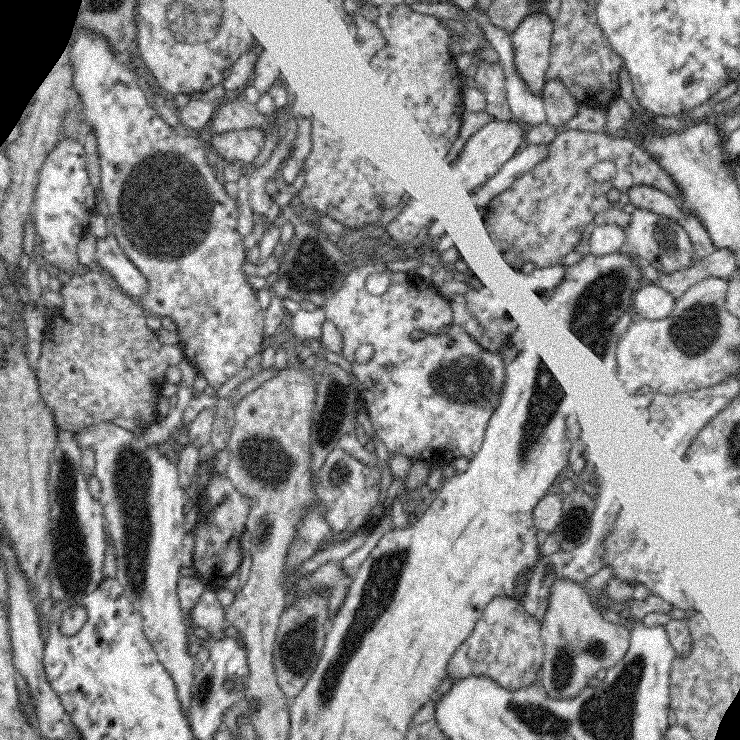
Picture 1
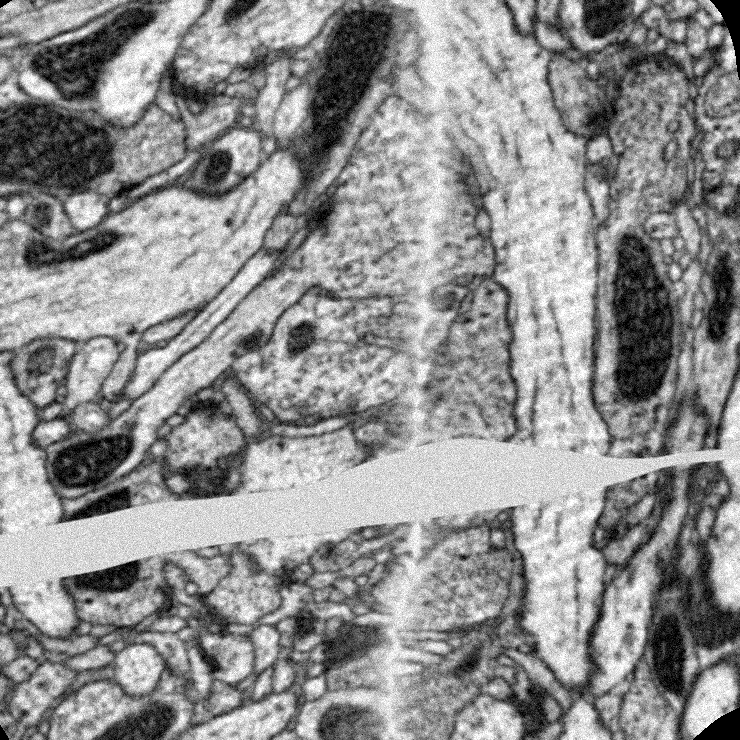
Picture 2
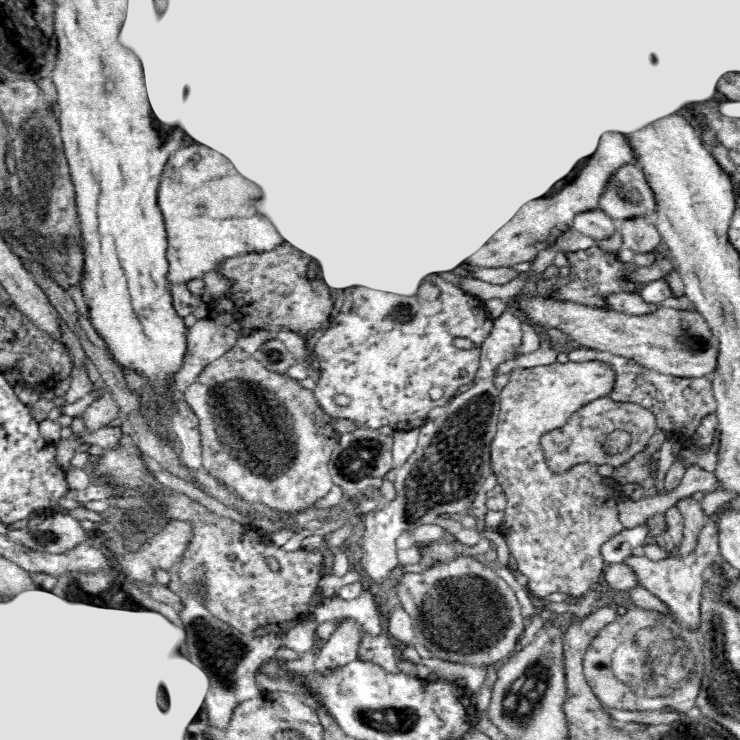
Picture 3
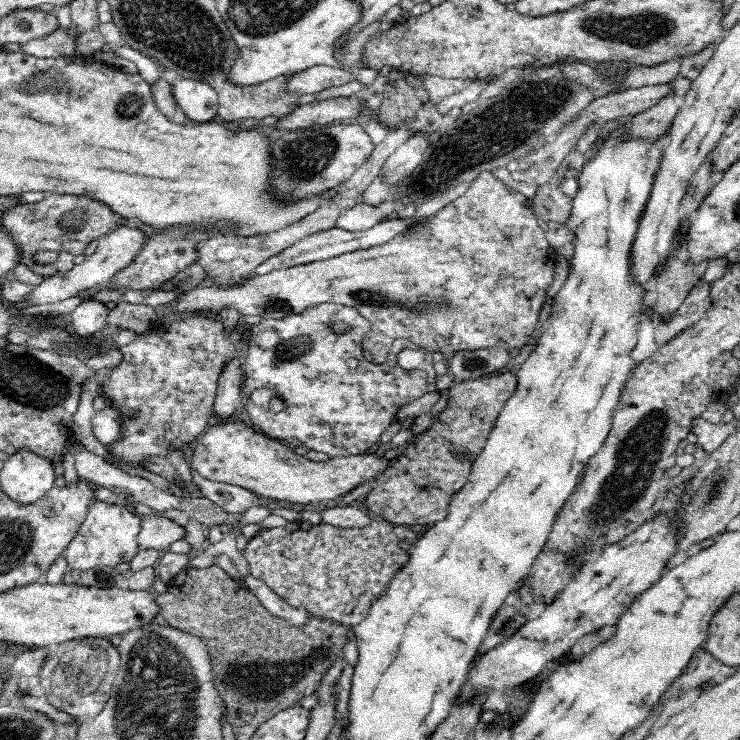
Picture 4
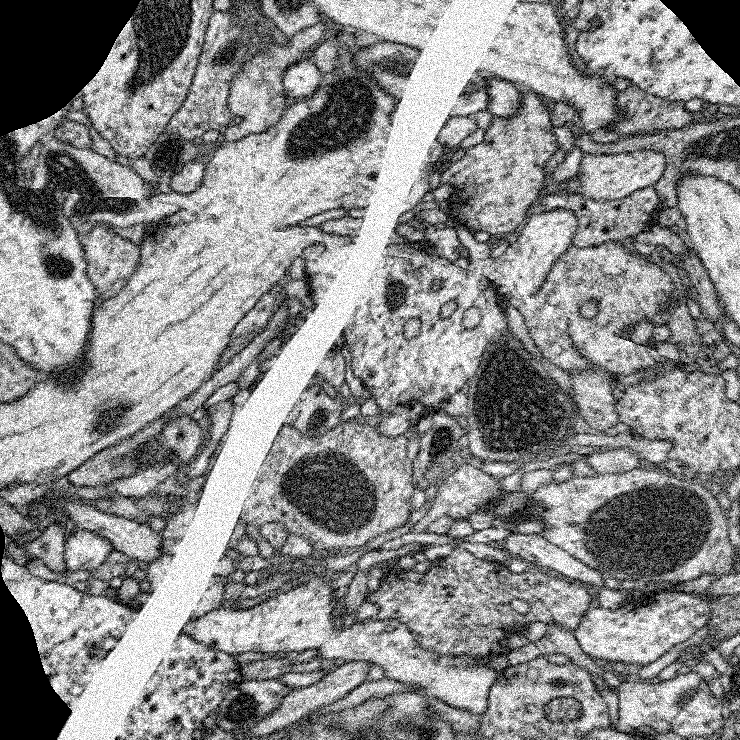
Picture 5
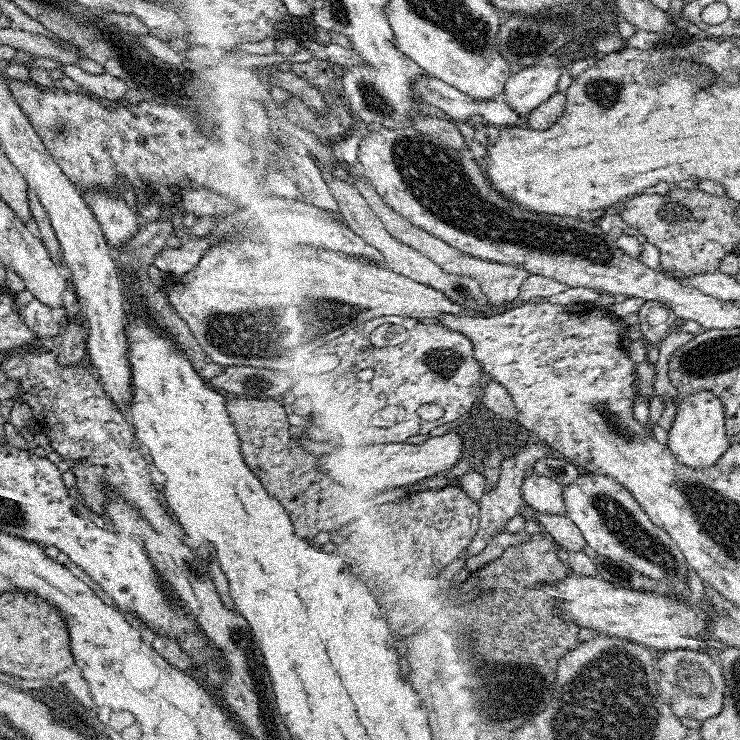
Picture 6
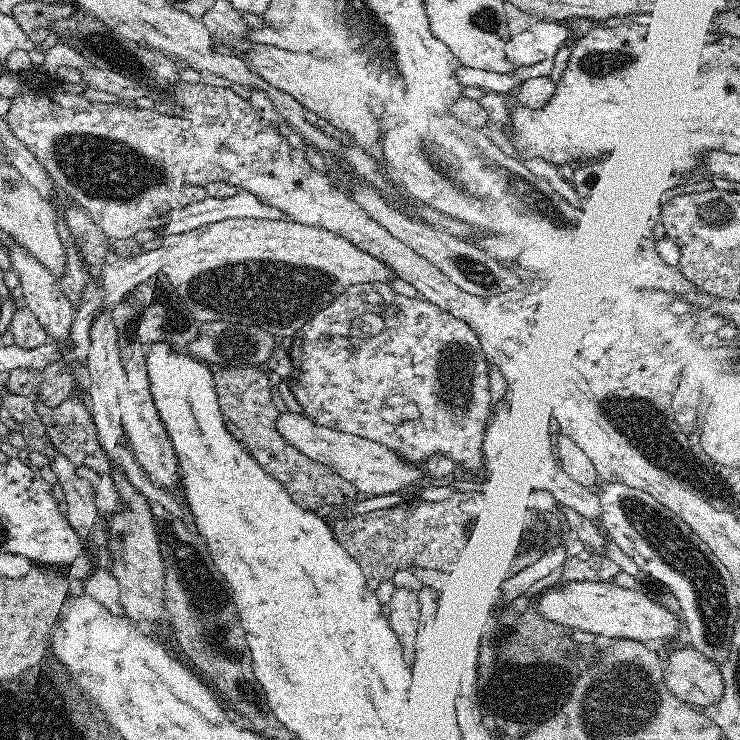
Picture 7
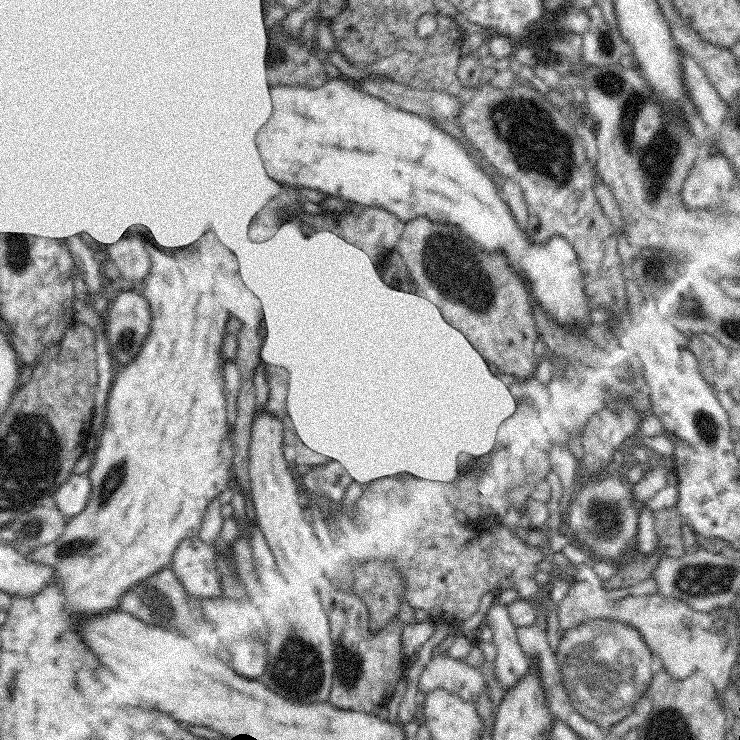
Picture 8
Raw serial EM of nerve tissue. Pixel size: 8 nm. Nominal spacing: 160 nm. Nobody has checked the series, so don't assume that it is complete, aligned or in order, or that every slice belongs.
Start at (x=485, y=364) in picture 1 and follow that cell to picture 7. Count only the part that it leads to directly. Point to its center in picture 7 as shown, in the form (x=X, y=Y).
(x=434, y=359)

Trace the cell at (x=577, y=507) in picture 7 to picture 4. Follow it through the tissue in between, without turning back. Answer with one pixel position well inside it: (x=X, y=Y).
(x=156, y=533)

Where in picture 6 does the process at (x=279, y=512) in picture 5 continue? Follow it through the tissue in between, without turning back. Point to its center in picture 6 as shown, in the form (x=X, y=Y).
(x=288, y=472)

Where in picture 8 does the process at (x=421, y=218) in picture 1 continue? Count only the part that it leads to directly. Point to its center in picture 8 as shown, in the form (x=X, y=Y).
(x=450, y=567)

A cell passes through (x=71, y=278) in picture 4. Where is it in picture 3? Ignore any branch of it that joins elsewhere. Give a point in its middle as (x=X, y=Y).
(x=596, y=224)

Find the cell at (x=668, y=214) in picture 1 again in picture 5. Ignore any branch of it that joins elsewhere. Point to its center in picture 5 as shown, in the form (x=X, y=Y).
(x=506, y=101)

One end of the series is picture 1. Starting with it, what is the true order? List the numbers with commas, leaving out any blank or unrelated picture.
1, 5, 3, 8, 2, 4, 6, 7

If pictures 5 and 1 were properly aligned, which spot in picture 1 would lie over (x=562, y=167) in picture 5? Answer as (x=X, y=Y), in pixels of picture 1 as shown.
(x=545, y=132)

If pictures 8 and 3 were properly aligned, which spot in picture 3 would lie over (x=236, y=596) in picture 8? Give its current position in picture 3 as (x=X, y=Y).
(x=628, y=264)

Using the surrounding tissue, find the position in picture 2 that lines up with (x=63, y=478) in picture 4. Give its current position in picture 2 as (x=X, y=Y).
(x=167, y=631)

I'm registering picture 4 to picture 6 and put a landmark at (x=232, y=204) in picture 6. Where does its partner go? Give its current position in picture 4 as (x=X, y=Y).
(x=502, y=193)

